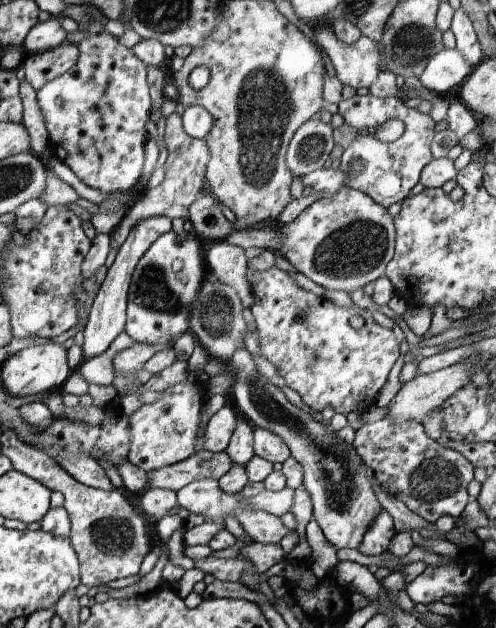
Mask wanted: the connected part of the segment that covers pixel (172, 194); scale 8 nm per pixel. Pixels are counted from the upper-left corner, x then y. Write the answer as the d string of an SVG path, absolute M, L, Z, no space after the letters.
M177 112L166 118L165 142L169 150L169 157L164 164L164 172L166 173L164 180L159 186L143 194L140 201L127 206L126 214L121 223L110 234L111 251L105 264L107 269L114 264L119 250L124 246L140 221L155 217L166 217L171 221L177 218L186 220L189 206L199 198L199 190L205 184L205 164L208 164L211 159L208 144L205 144L204 139L193 139L184 132L183 117L179 116Z

